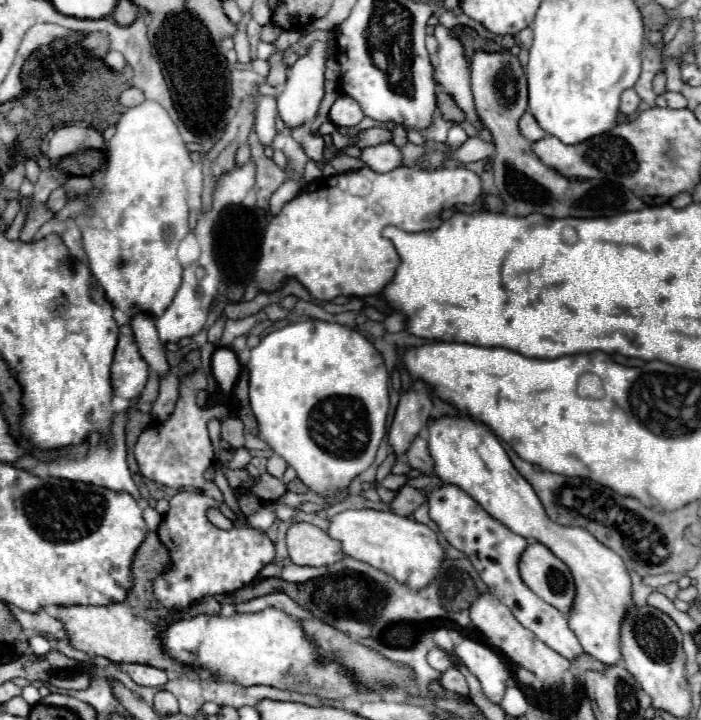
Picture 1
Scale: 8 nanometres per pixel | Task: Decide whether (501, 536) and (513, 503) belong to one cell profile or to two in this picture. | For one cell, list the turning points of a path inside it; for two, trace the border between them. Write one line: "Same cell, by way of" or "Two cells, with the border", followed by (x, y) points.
Two cells, with the border (443, 483), (453, 484), (458, 486), (460, 490), (464, 490), (488, 514), (491, 514), (504, 526), (510, 528), (512, 532), (527, 538), (530, 542)

